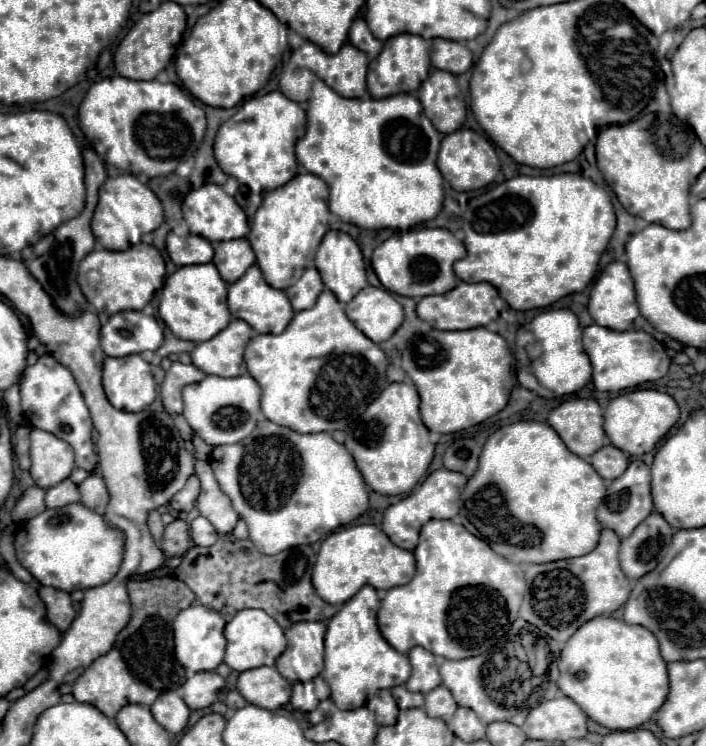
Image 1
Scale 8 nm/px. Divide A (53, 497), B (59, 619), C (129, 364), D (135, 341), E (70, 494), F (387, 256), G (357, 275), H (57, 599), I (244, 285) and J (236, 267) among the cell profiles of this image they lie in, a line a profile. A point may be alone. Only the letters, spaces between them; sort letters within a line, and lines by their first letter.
A E
B H
C
D
F
G
I
J

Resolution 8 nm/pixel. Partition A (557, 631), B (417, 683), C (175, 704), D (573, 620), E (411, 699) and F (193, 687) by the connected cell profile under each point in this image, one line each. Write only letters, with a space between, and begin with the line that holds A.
A D
B
C
E
F

